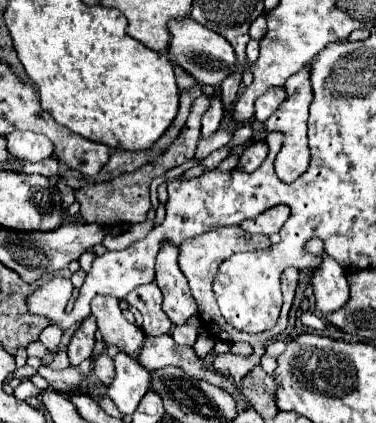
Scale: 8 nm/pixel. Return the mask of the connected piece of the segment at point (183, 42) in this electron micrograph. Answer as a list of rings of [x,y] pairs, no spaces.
[[[185,18],[183,22],[171,20],[169,30],[173,36],[171,44],[169,44],[169,52],[175,58],[173,62],[179,64],[181,68],[185,68],[191,76],[195,76],[203,84],[219,86],[231,74],[231,68],[235,68],[235,64],[239,64],[231,44],[223,36],[215,34],[213,30],[207,30],[205,26],[197,24],[193,18]]]

